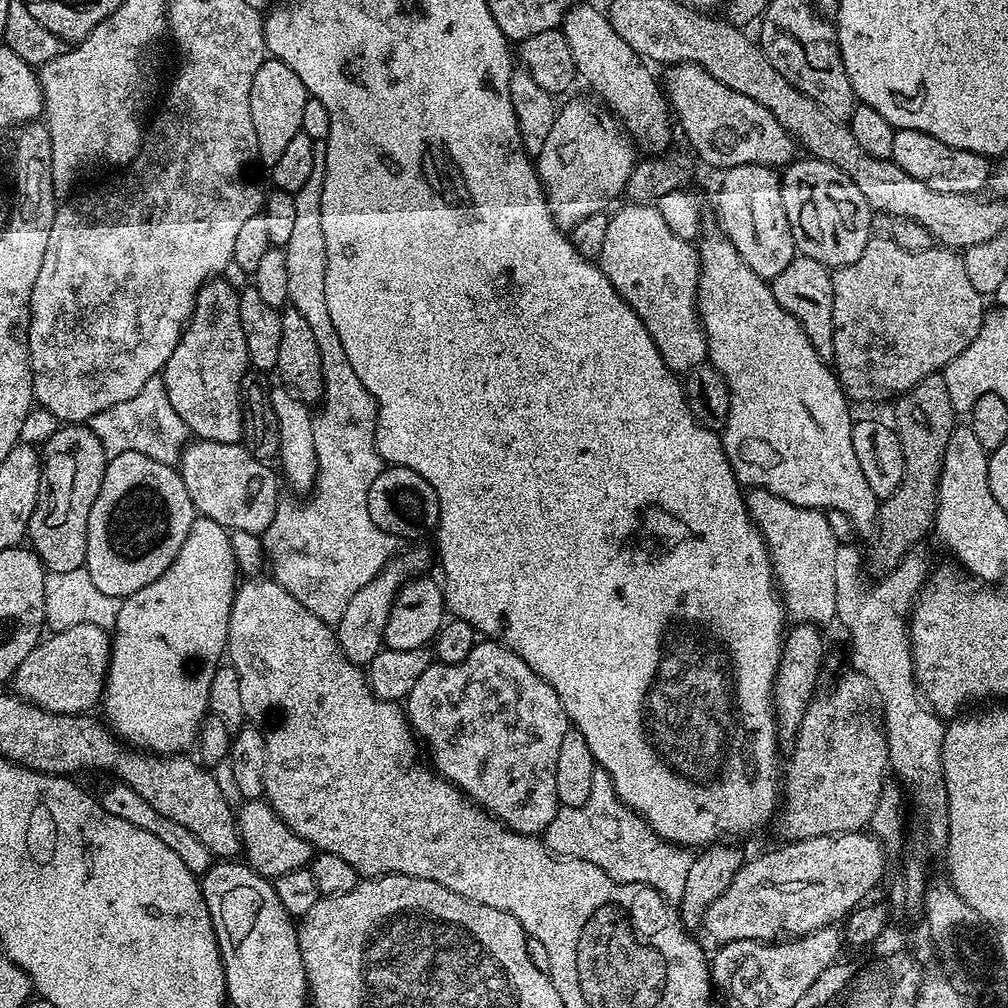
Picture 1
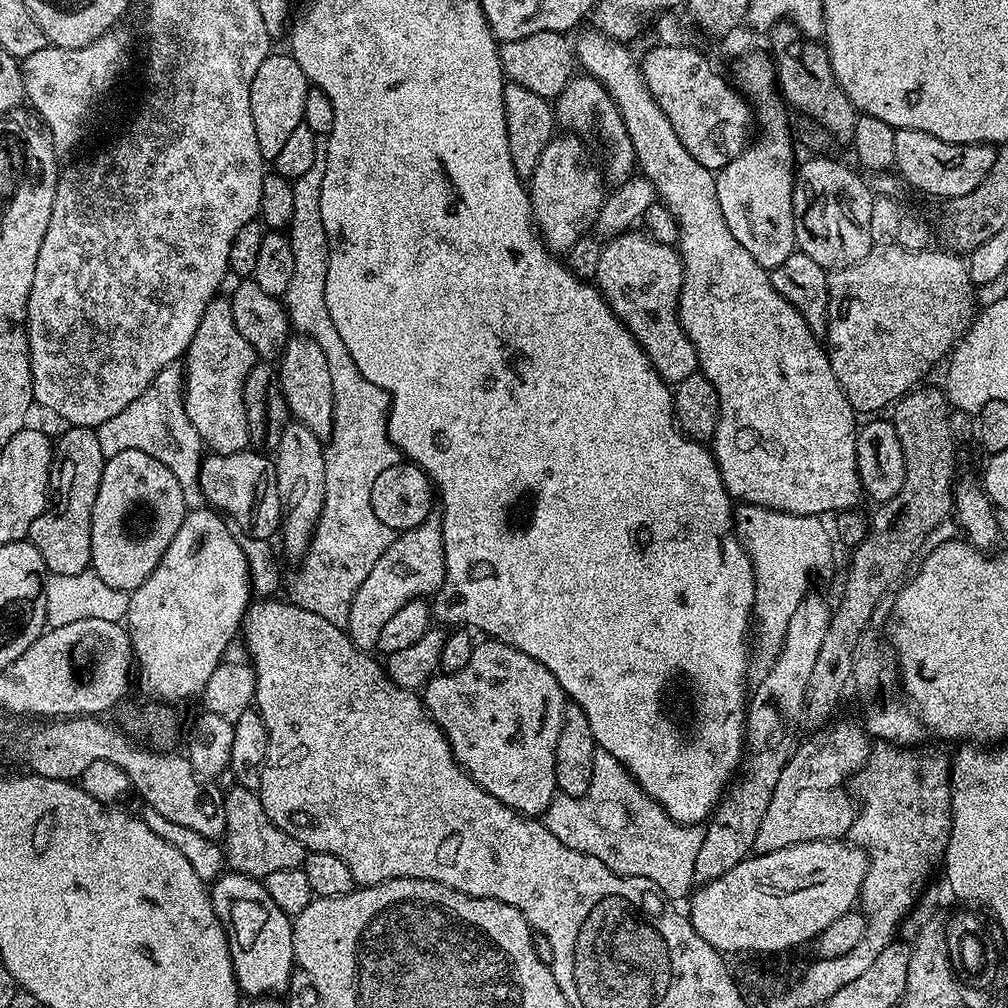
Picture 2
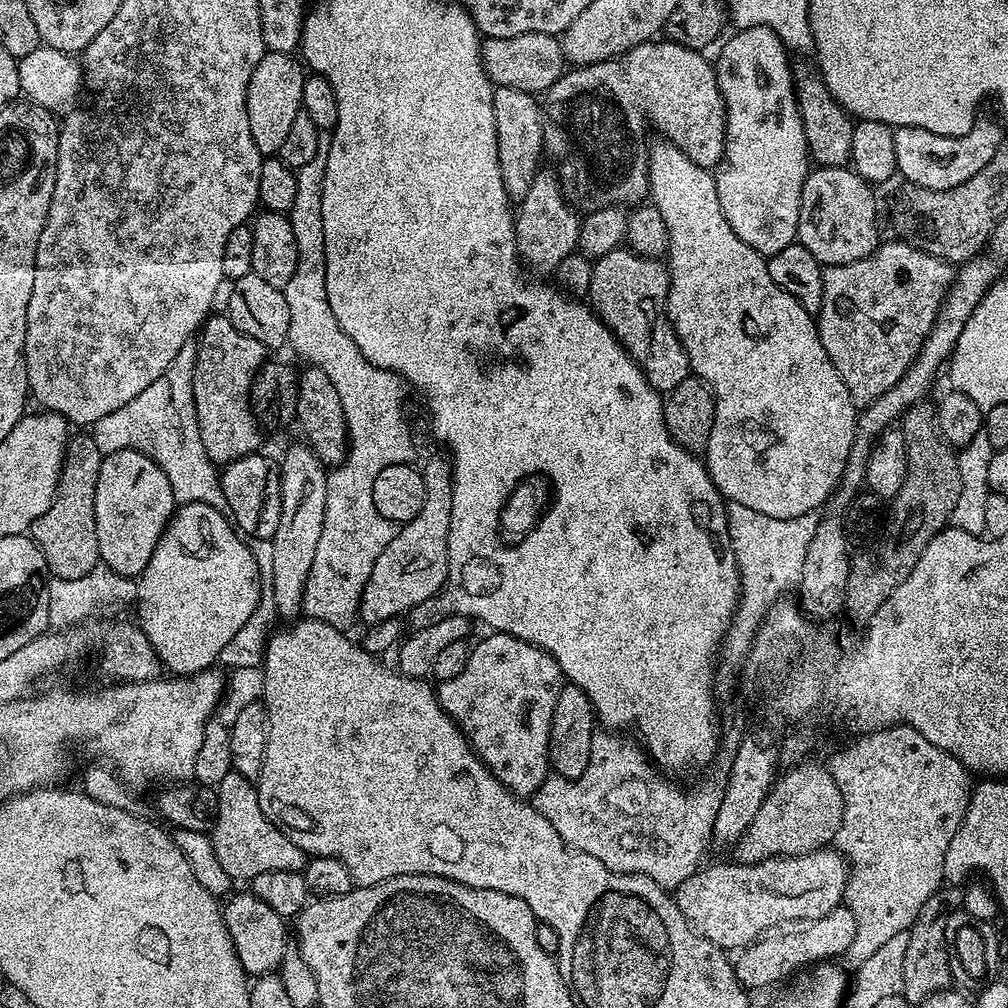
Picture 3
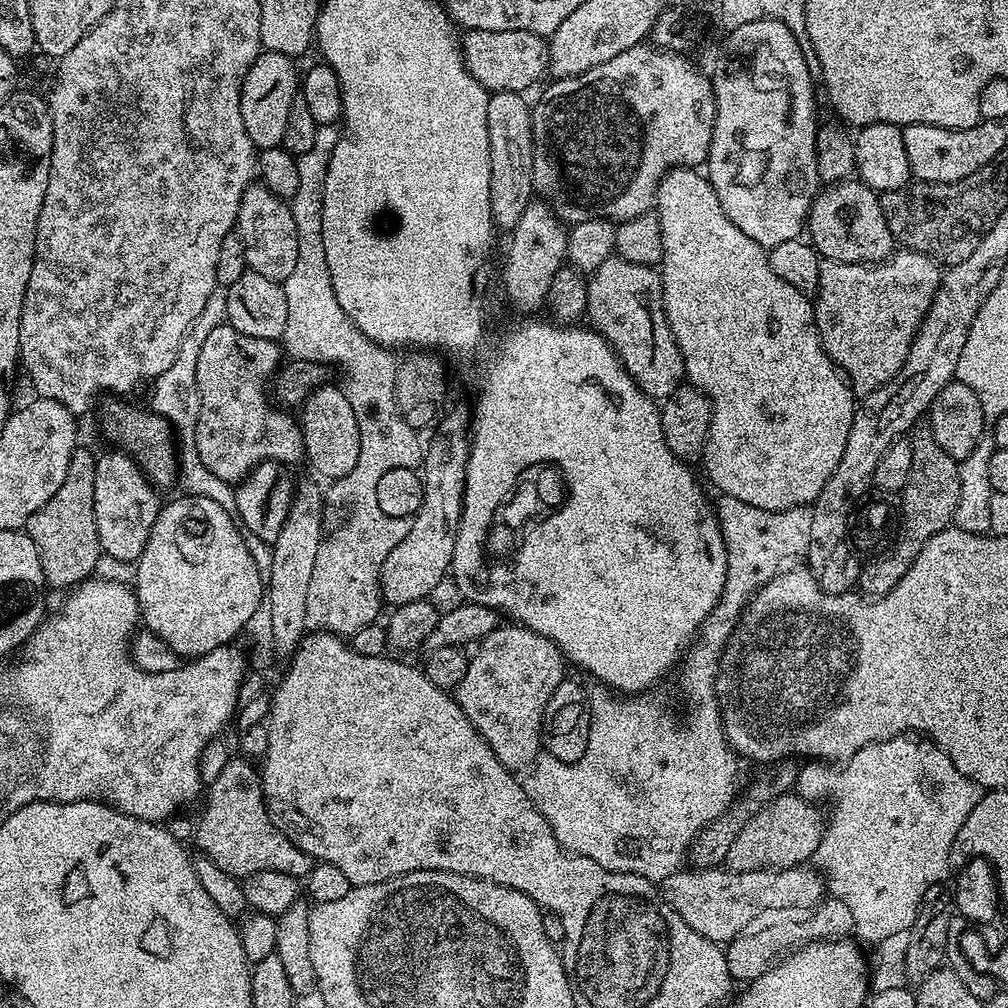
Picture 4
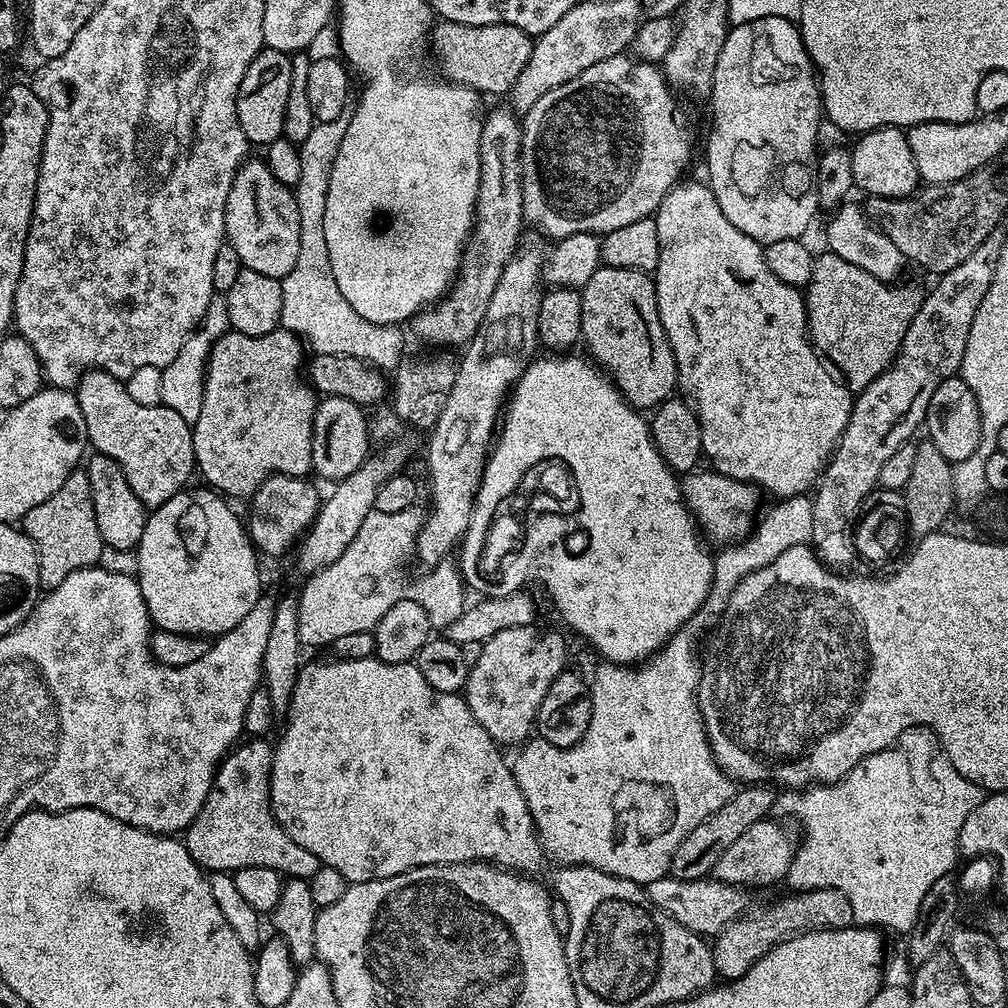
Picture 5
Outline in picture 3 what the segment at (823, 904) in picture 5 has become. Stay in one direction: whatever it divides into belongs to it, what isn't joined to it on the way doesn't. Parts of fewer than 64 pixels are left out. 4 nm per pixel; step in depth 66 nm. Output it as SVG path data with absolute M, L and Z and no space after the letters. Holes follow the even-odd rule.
M841 906L830 910L828 914L822 914L822 918L793 928L796 928L793 932L765 934L735 953L732 969L745 990L768 988L790 975L795 968L802 967L807 960L826 962L832 958L830 956L836 956L839 952L841 955L846 948L846 938L854 934L854 914L850 914L846 906Z

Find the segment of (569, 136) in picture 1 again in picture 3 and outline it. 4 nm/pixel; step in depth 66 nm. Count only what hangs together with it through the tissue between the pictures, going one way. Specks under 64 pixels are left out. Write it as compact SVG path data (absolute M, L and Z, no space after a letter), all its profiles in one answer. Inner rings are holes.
M544 174L536 175L534 182L530 182L530 190L526 190L519 204L515 213L516 251L520 253L521 261L533 273L555 273L558 262L562 262L562 258L577 251L580 243L581 213L578 214L571 208L573 205L561 181L559 184L556 180L547 180Z

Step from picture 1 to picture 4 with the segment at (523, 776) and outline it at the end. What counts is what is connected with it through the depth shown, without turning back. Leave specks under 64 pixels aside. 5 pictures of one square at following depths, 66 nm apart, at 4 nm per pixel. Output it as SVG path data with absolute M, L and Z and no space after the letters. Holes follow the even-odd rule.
M498 626L471 653L468 669L454 689L456 705L466 714L466 718L474 726L474 730L483 738L486 746L496 756L504 768L517 770L527 769L541 755L542 729L544 727L544 711L546 702L550 702L550 694L566 679L566 661L560 655L556 644L545 636L532 632L523 626L504 628Z

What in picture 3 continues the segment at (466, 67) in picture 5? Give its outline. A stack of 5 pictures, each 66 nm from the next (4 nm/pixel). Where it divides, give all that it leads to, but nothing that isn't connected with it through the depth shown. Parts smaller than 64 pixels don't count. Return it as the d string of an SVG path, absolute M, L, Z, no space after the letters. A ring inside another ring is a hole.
M537 32L518 34L514 38L485 39L480 45L480 59L484 62L484 73L491 78L496 88L513 88L533 94L547 92L548 88L554 86L554 82L558 82L558 78L566 71L563 43L550 34L538 34Z

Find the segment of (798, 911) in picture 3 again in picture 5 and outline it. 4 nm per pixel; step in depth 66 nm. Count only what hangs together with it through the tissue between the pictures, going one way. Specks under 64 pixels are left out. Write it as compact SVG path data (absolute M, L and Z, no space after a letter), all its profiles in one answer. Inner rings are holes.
M666 874L646 885L650 902L658 906L670 918L682 922L690 931L697 932L705 938L715 938L727 924L733 924L749 911L747 887L738 884L727 884L715 878L684 881L671 874Z

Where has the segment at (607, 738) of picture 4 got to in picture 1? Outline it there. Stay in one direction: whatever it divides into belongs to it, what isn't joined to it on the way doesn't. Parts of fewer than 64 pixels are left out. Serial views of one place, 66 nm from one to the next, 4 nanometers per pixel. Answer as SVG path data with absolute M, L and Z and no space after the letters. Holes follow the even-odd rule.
M748 488L744 497L744 505L753 524L760 529L764 537L764 545L768 548L768 557L772 559L774 579L782 593L783 603L787 611L792 612L800 622L809 622L814 626L825 626L836 620L836 599L834 598L834 554L837 542L830 530L827 515L819 508L803 508L786 502L786 498L778 498L765 488ZM602 770L594 774L594 786L590 790L590 798L580 808L556 809L554 822L542 833L542 839L549 852L557 856L569 856L586 862L594 862L610 878L619 884L644 884L654 889L669 902L678 902L682 898L682 890L686 890L686 874L690 874L693 853L679 844L669 844L648 823L643 816L632 811L620 801L619 794L614 790L612 780Z

